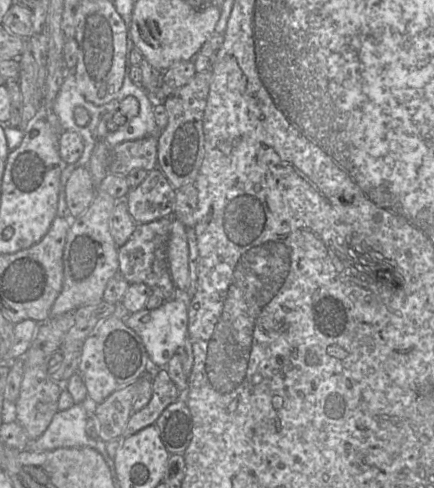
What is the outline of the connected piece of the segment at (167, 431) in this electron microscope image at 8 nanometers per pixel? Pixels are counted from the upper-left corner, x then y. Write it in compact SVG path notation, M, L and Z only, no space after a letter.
M185 397L168 405L155 422L170 454L183 455L192 439L193 423Z

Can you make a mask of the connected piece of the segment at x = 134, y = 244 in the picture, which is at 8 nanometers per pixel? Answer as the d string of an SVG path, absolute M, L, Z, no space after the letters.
M164 217L149 223L137 223L128 241L118 247L119 274L130 284L143 283L149 286L154 294L161 295L165 300L178 297L178 290L171 278L168 263L168 239L173 217Z

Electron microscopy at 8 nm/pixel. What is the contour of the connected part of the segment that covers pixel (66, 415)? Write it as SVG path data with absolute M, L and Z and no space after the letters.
M82 403L74 404L67 410L56 412L44 433L29 444L31 452L42 452L57 448L90 447L97 450L114 468L114 459L106 450L107 442L87 435L86 424L89 414Z

